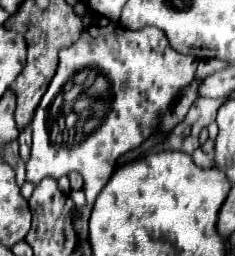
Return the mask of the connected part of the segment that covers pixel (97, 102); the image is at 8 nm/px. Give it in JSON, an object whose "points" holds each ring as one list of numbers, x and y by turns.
{"points":[[120,24,88,26,78,42,74,42,70,48,60,50,58,70,30,122,34,140,30,160,26,162,26,182,37,185,45,177,59,179,72,171,82,174,88,202,82,208,75,208,72,218,81,240,88,238,90,210,96,196,110,180,116,160,128,150,138,148,152,132,160,128,162,114,172,108,178,92,182,92,194,80,198,64,198,59,172,50,162,30,124,30]]}

